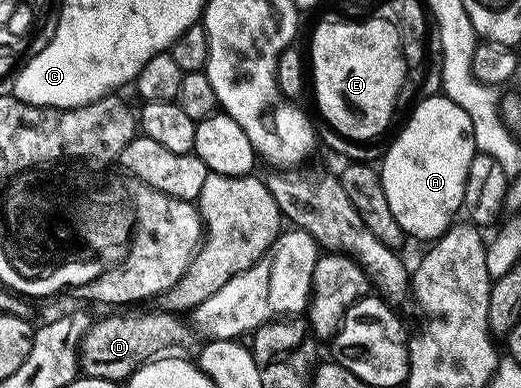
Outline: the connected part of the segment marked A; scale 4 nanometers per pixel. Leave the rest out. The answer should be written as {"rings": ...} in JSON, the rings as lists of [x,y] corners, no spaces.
{"rings":[[[435,93],[427,99],[419,98],[401,127],[402,132],[380,162],[384,193],[407,237],[433,241],[454,226],[463,210],[468,165],[472,165],[476,153],[472,117],[447,95]]]}

